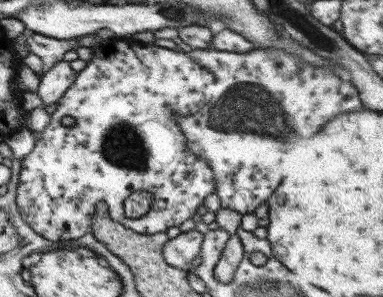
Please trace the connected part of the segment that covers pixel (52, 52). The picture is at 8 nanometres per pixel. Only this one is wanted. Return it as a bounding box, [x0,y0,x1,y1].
[23,28,80,74]

